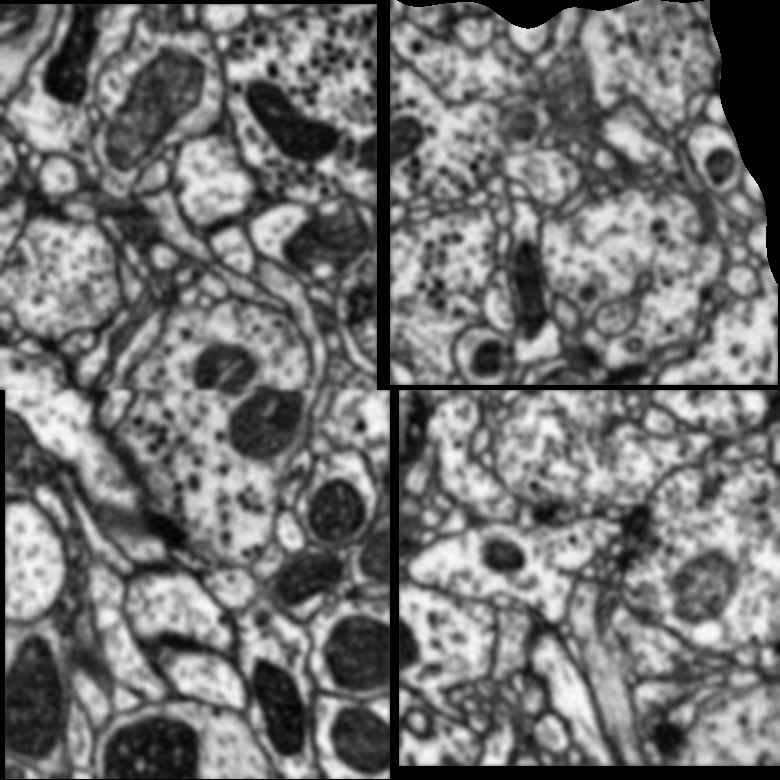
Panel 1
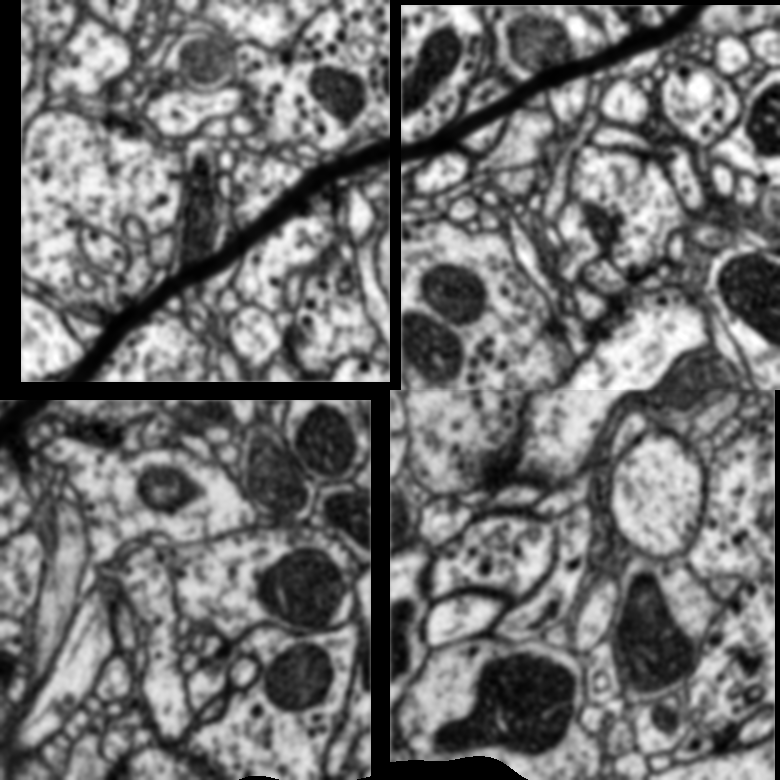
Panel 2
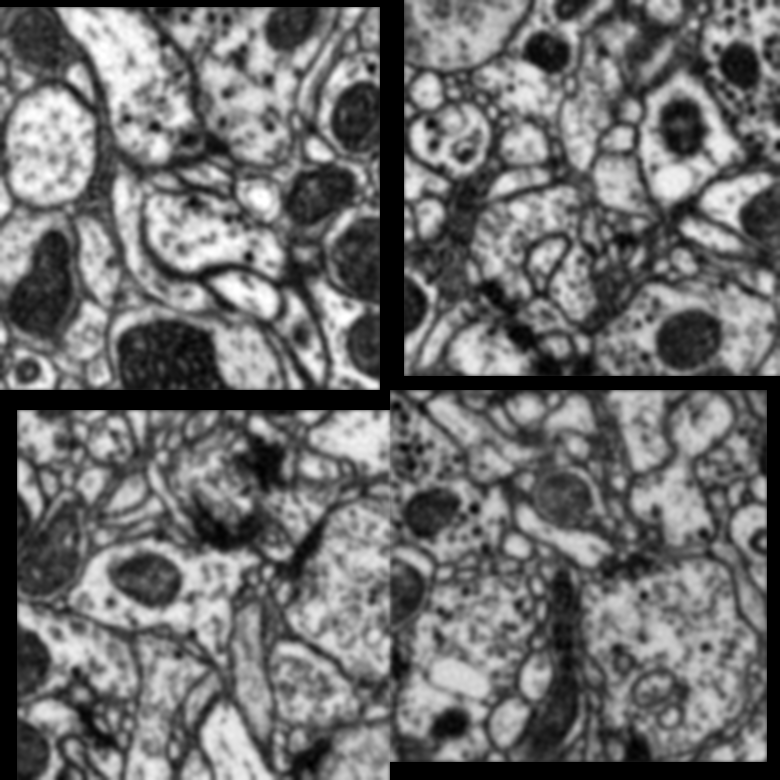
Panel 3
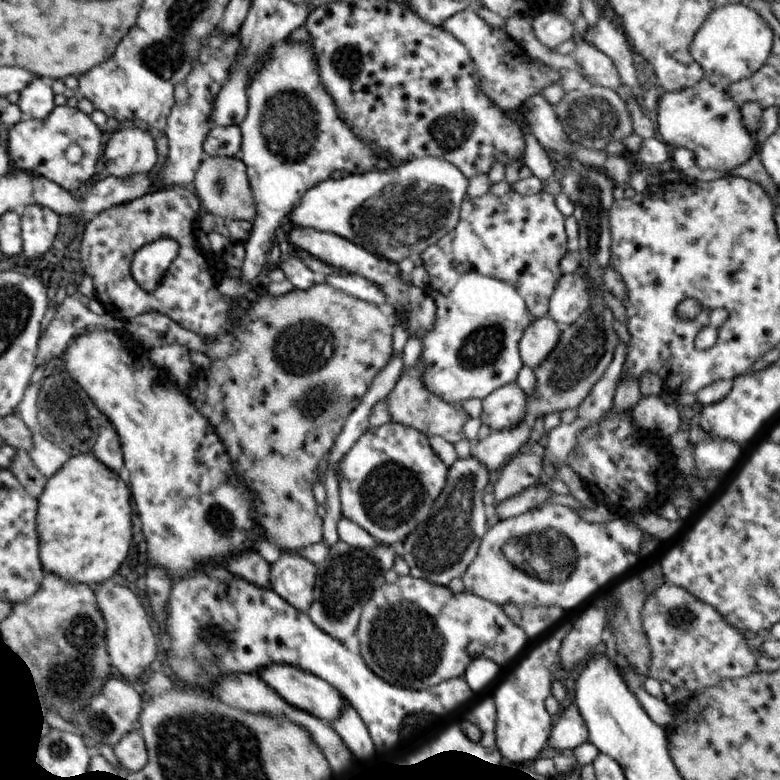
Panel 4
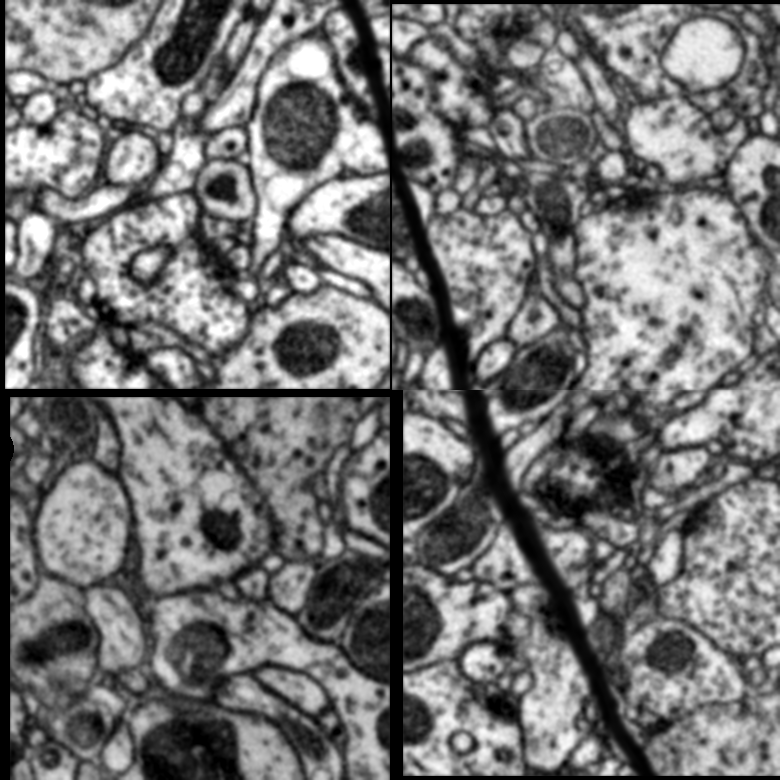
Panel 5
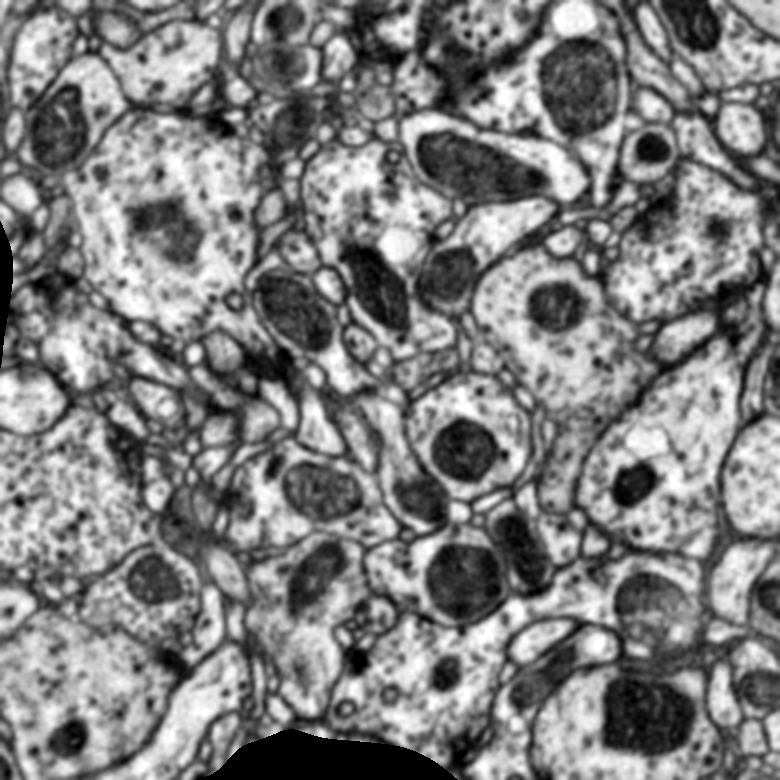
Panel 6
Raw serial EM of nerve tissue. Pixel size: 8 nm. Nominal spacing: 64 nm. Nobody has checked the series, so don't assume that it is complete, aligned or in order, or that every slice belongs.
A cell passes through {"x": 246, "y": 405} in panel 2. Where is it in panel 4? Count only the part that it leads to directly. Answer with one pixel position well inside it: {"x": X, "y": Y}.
{"x": 585, "y": 350}

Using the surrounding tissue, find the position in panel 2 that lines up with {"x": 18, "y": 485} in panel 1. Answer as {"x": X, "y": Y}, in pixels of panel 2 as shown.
{"x": 662, "y": 423}

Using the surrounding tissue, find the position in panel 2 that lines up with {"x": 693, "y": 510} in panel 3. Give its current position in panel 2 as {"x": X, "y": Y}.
{"x": 71, "y": 60}

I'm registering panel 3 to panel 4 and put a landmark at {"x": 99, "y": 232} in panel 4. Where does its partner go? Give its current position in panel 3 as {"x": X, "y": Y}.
{"x": 490, "y": 228}

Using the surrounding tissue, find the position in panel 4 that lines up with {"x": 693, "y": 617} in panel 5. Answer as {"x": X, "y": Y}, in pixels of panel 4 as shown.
{"x": 701, "y": 585}

